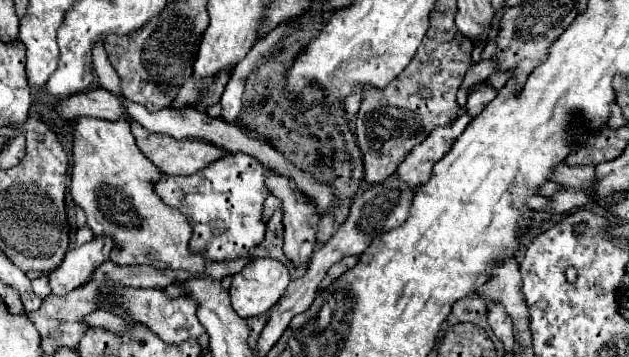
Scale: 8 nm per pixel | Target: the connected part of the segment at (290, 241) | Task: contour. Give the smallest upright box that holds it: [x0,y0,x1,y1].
[266,171,320,267]

